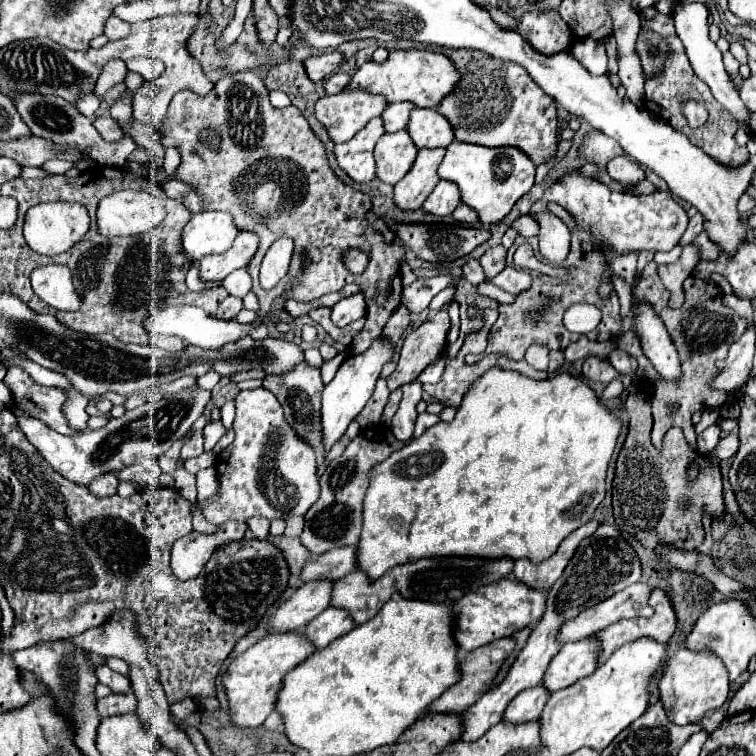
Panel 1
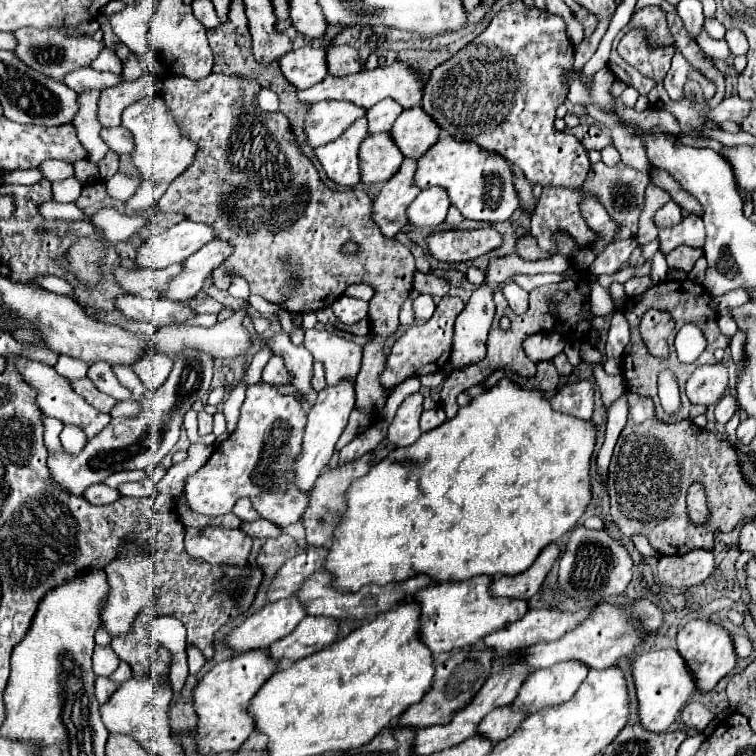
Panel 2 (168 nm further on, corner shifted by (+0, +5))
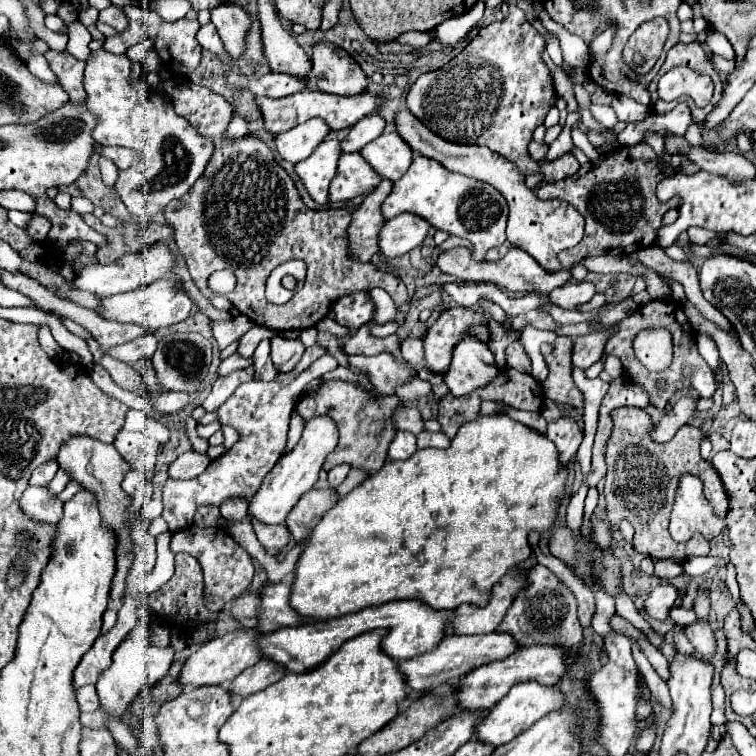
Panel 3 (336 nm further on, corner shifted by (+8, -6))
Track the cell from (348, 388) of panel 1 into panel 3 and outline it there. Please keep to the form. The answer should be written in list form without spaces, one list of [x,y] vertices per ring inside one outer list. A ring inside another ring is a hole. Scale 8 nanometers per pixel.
[[[316,415],[316,417],[308,419],[298,445],[288,455],[280,457],[280,461],[274,465],[274,469],[264,477],[264,483],[260,485],[258,493],[250,501],[248,513],[264,523],[286,521],[288,513],[298,503],[298,499],[306,491],[310,491],[314,487],[314,483],[318,481],[318,473],[322,469],[322,463],[324,463],[326,455],[330,451],[334,451],[336,443],[338,443],[338,427],[328,415]]]

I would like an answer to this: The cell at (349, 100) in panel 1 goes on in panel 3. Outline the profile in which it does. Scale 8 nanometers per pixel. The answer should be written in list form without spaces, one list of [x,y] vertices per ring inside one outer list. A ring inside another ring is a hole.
[[[310,119],[282,135],[276,135],[276,149],[282,159],[300,163],[314,153],[314,149],[330,135],[330,127],[322,119]]]

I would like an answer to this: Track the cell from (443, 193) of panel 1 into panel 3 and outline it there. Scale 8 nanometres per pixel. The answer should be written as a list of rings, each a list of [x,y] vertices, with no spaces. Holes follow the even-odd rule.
[[[402,213],[390,219],[380,231],[380,253],[388,259],[400,257],[420,247],[430,231],[430,223],[414,213]]]

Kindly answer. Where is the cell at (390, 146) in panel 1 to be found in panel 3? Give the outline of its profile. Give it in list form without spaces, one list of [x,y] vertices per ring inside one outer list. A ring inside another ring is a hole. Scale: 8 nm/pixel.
[[[344,153],[338,161],[336,177],[330,183],[330,201],[350,201],[358,195],[368,195],[380,181],[382,175],[360,153]]]

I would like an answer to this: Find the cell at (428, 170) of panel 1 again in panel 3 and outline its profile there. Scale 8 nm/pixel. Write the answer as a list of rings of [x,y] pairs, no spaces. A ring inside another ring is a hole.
[[[382,181],[352,213],[352,223],[348,227],[350,249],[356,259],[370,261],[378,253],[378,235],[386,219],[382,217],[382,203],[392,191],[392,181]]]

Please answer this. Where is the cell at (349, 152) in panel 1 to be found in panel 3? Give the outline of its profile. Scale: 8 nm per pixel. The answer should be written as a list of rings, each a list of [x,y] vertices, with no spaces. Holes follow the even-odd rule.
[[[326,139],[308,159],[296,163],[296,173],[302,177],[302,183],[306,185],[310,197],[320,205],[328,203],[328,185],[336,175],[340,155],[340,141]]]

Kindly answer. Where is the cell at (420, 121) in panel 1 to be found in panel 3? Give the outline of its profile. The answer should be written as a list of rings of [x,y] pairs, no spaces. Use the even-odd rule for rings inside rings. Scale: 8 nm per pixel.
[[[396,131],[382,133],[378,139],[370,141],[360,153],[366,155],[374,171],[382,173],[384,179],[390,181],[400,179],[408,171],[414,155],[412,147]]]

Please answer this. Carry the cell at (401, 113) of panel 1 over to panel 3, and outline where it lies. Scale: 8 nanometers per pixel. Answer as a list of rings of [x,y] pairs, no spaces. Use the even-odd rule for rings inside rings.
[[[368,115],[366,119],[360,119],[348,133],[346,139],[342,139],[342,151],[344,153],[354,153],[360,151],[366,143],[376,139],[378,135],[384,133],[386,121],[380,115]]]

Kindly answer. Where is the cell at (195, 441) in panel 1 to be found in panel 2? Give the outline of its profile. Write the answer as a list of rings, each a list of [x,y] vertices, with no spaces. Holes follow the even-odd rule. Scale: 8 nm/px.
[[[196,401],[193,406],[193,410],[196,411],[198,416],[198,434],[200,436],[205,436],[213,431],[213,415],[208,414],[201,401]]]

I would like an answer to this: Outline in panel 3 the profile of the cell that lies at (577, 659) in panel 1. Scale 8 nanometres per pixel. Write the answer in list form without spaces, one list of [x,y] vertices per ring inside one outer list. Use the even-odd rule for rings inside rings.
[[[522,683],[522,685],[514,687],[514,691],[510,691],[510,695],[506,695],[506,699],[502,699],[502,703],[492,707],[490,715],[476,727],[476,739],[498,747],[502,743],[508,743],[522,731],[526,731],[530,725],[534,725],[538,719],[542,719],[546,713],[560,709],[562,705],[564,705],[564,693],[558,687],[546,687],[540,683]]]

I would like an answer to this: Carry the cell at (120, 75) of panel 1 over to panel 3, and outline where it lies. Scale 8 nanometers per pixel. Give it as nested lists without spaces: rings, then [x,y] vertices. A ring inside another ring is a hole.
[[[118,7],[102,9],[98,21],[100,21],[100,23],[106,23],[106,25],[110,25],[110,27],[114,27],[114,29],[126,29],[126,27],[128,27],[128,19],[126,19],[126,15],[122,13],[122,9],[118,9]]]

